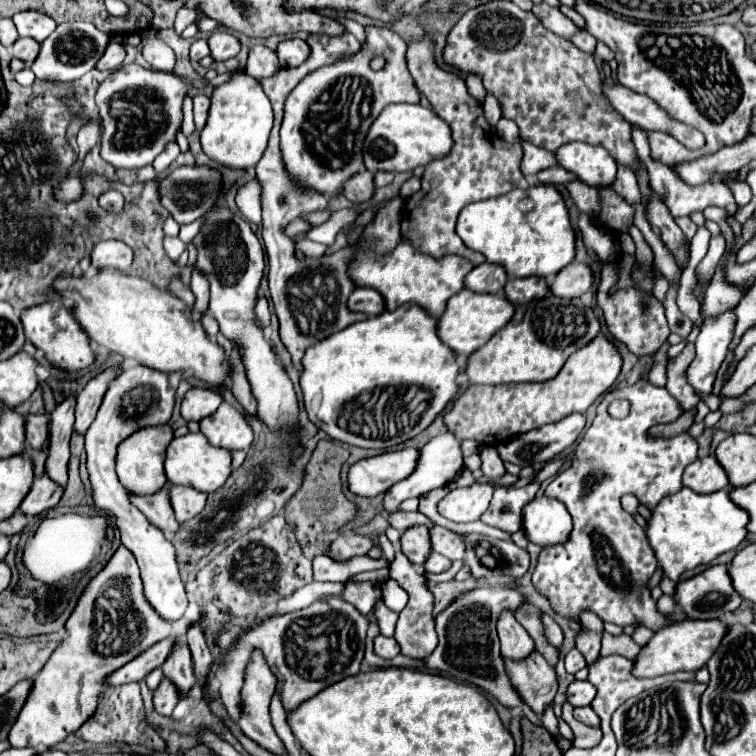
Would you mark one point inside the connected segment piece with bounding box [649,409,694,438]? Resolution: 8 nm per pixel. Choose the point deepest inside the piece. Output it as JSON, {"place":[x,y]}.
{"place":[683,422]}

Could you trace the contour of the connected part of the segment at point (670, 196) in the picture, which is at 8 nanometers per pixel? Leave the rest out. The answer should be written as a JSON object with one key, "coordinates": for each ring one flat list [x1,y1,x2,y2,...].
{"coordinates":[[634,128,634,130,632,130,632,140,634,140,634,144,636,144,636,150,638,150,640,160,644,162,644,166,646,166,646,170,648,170,652,190,654,190,656,194,660,194,660,198,668,204,668,208,670,208,670,212,672,212,674,218,678,218,678,216,688,216,688,214,692,214,692,212,696,212,696,210,702,212,706,206,724,208,728,214,734,214,734,212,736,212,738,206,736,206,736,202,734,202,734,196,732,196,732,192,730,192,722,182,718,182,718,184,698,184,698,186,690,186,690,184,686,184,686,182,674,172,672,166,666,166,666,164,660,164,660,162,652,160,652,156,650,156,650,144,648,144,648,134,646,134,644,130]]}

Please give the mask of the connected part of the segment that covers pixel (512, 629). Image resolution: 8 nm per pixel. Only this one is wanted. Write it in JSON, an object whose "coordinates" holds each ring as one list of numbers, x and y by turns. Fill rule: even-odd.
{"coordinates":[[504,612,504,616,500,616,498,636,502,644,502,656,512,662,520,662,536,650,532,636,526,632,526,628,520,622,516,622,512,612]]}

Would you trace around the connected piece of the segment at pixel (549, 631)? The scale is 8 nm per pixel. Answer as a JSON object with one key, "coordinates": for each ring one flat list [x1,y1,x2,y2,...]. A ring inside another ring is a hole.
{"coordinates":[[542,612,542,624,544,624,544,638,548,640,548,644,554,646,556,650,560,650,562,642,564,642,562,628,548,614,544,614,544,612]]}

